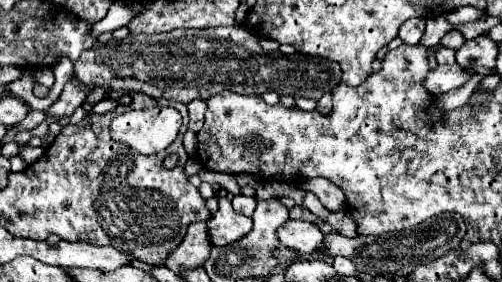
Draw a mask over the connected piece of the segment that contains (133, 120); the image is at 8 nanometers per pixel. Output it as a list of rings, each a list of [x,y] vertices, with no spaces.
[[[150,107],[120,113],[112,125],[112,137],[130,149],[150,155],[164,151],[178,135],[182,117],[172,107]]]

